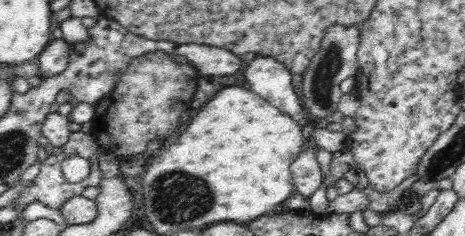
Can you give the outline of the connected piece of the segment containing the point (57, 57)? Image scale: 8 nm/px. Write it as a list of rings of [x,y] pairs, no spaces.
[[[64,38],[51,40],[35,60],[40,69],[39,76],[46,80],[47,77],[54,77],[62,73],[68,67],[70,54],[70,43]]]

